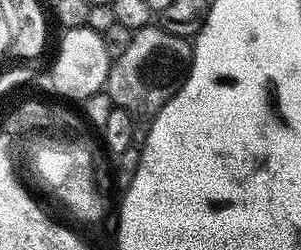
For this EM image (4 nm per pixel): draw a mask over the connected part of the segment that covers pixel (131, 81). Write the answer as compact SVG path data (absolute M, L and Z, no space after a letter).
M159 24L135 30L130 47L108 67L106 92L117 109L124 109L136 119L151 119L180 88L192 60L192 45L185 38L170 35Z

